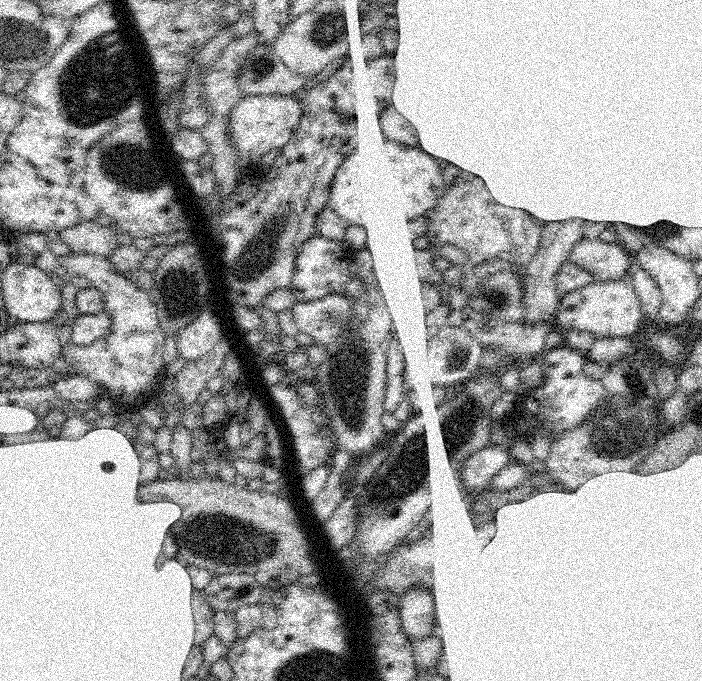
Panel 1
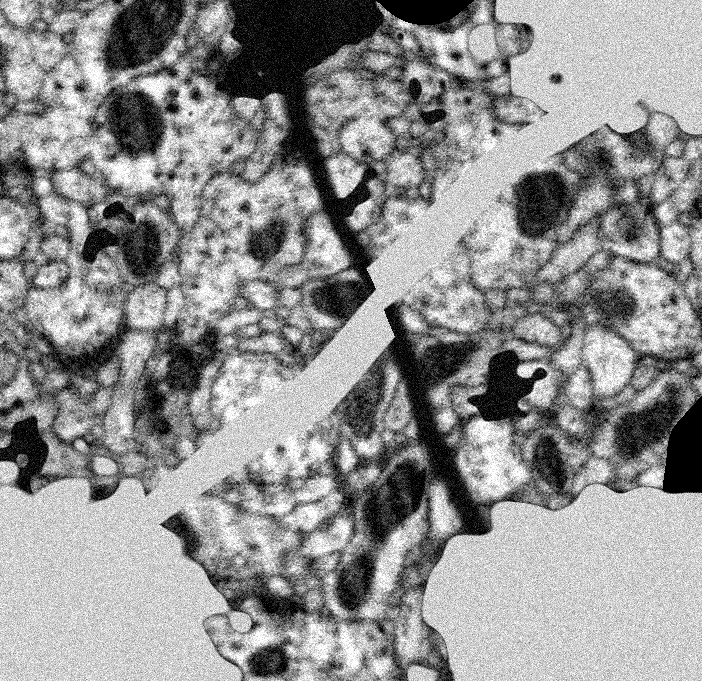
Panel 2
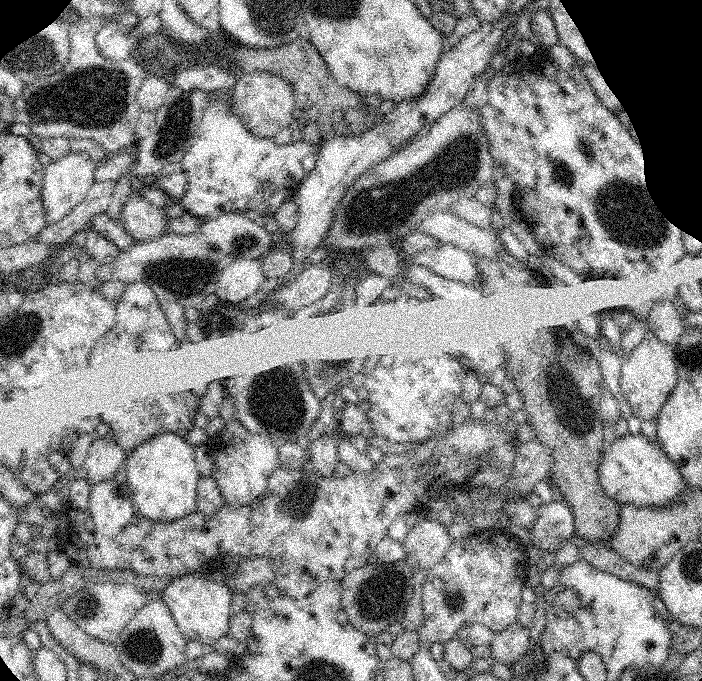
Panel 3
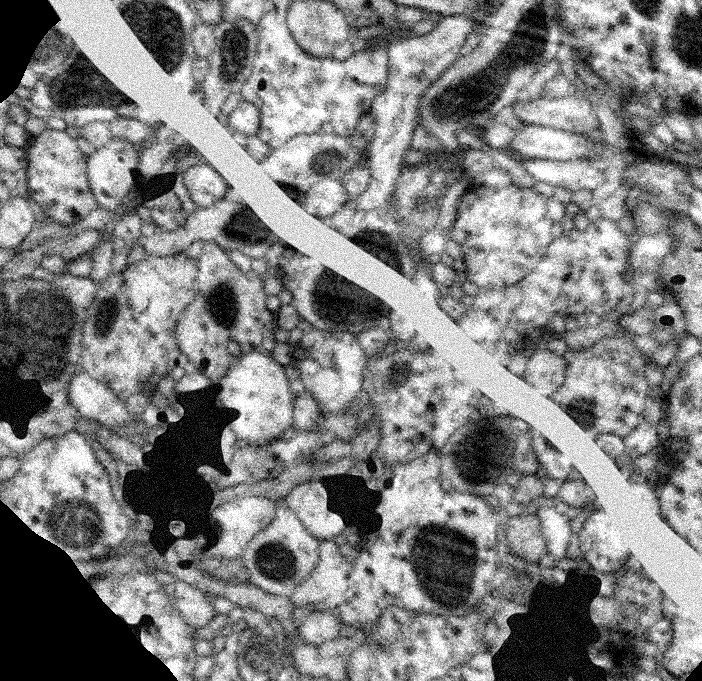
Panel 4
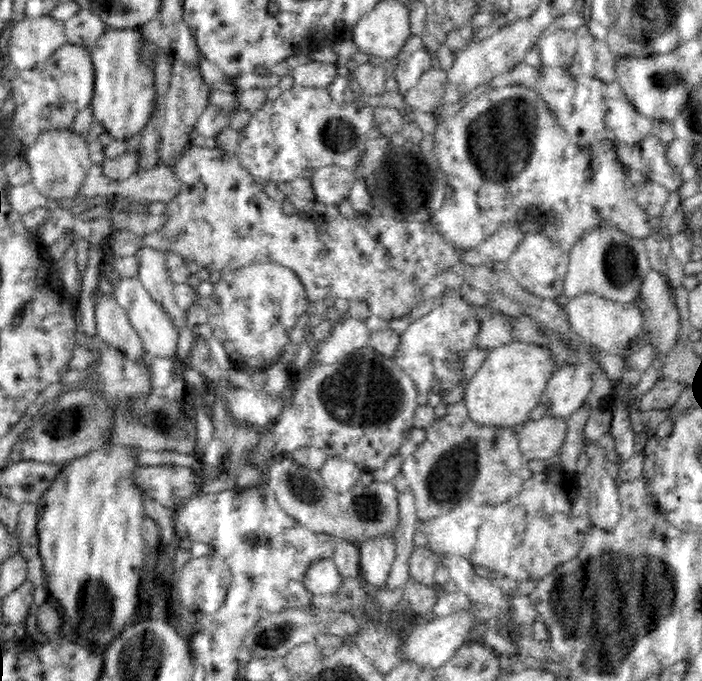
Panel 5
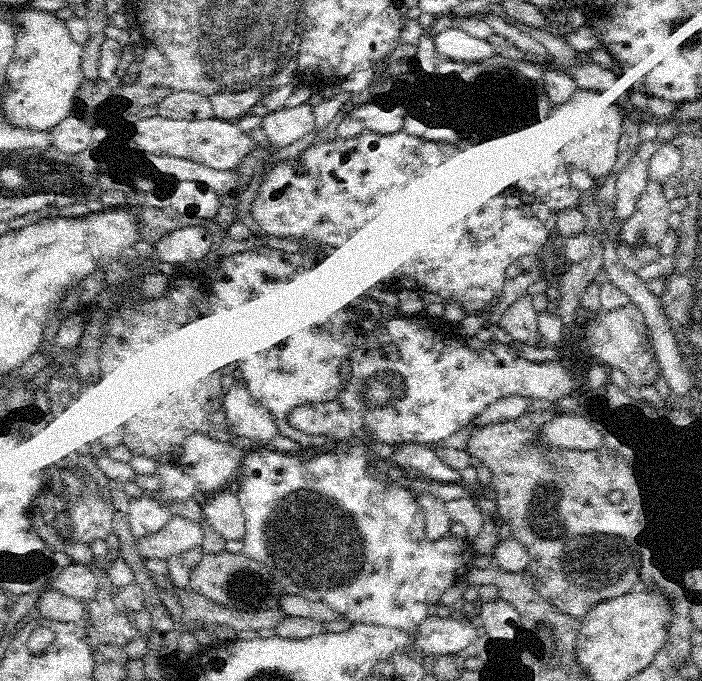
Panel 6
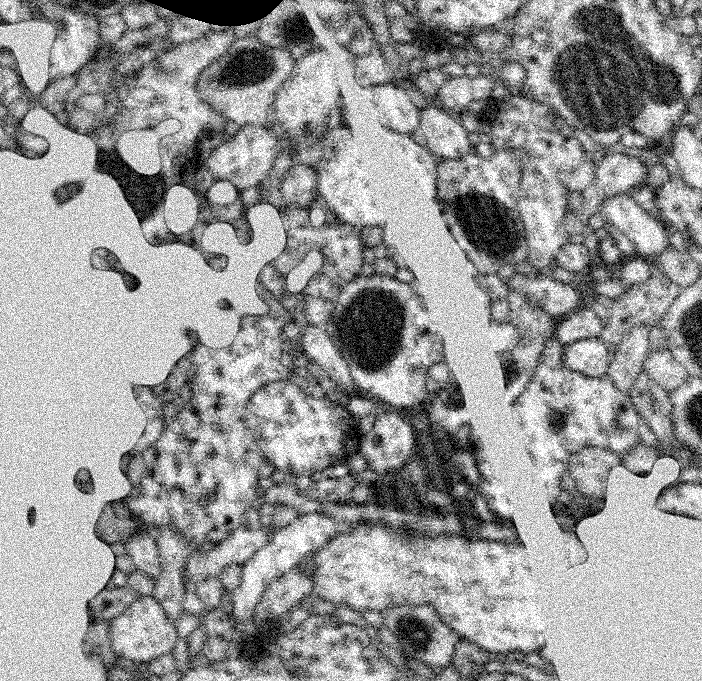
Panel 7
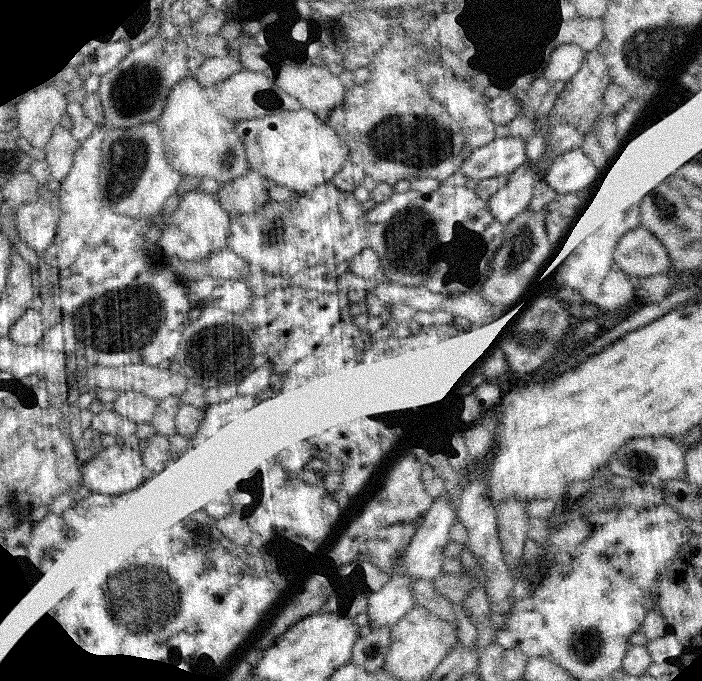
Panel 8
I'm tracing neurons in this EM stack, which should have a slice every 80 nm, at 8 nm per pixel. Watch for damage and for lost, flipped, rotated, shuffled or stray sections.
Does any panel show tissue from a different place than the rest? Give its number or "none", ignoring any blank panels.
6

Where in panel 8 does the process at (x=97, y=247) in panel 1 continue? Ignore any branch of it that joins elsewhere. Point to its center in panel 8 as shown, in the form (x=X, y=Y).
(x=137, y=408)

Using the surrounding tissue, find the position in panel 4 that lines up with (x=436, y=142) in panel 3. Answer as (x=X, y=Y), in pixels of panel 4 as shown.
(x=499, y=36)

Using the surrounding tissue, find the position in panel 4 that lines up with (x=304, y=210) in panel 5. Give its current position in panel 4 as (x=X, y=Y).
(x=546, y=337)

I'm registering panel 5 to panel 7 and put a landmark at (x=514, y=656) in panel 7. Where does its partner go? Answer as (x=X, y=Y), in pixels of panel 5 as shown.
(x=30, y=529)

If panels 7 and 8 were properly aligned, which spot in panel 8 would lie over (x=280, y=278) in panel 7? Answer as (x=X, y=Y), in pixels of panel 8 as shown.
(x=312, y=268)

